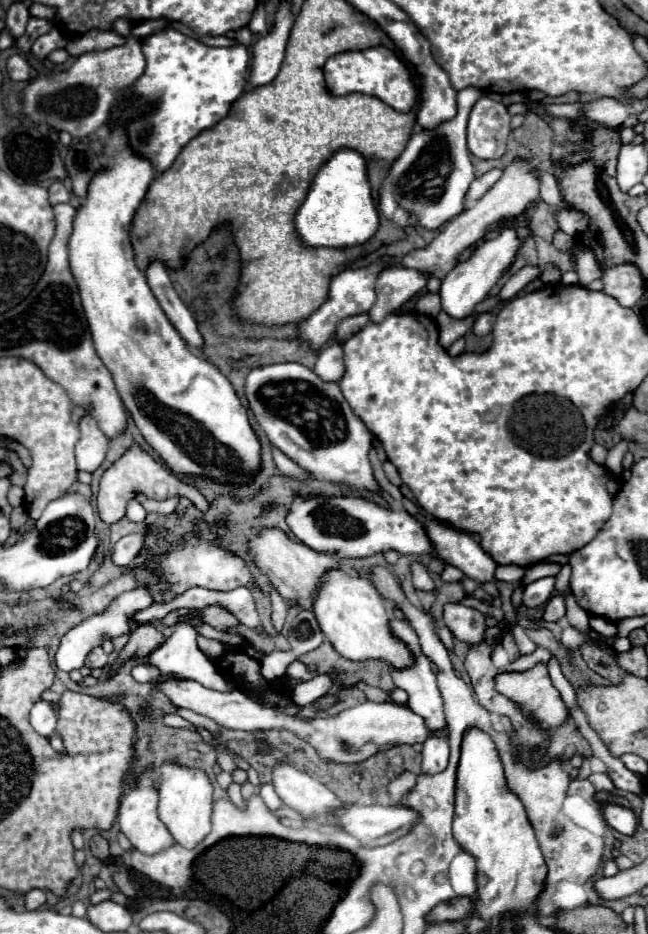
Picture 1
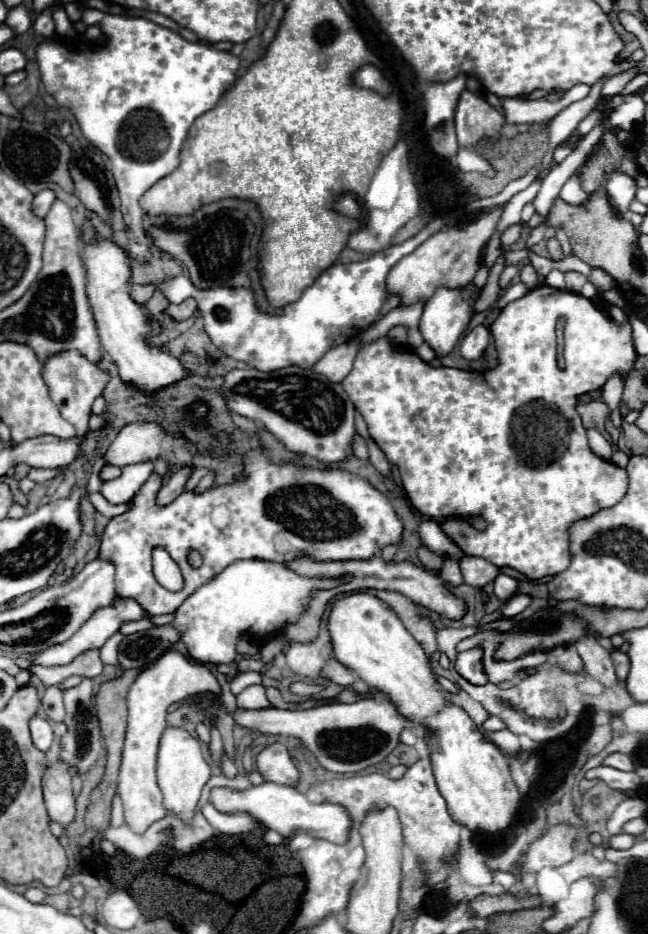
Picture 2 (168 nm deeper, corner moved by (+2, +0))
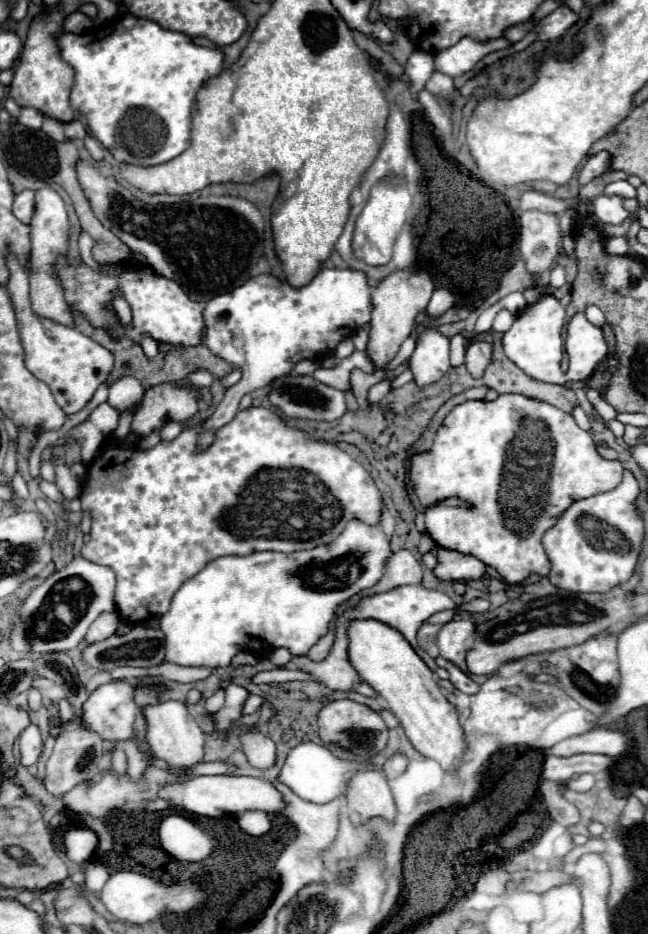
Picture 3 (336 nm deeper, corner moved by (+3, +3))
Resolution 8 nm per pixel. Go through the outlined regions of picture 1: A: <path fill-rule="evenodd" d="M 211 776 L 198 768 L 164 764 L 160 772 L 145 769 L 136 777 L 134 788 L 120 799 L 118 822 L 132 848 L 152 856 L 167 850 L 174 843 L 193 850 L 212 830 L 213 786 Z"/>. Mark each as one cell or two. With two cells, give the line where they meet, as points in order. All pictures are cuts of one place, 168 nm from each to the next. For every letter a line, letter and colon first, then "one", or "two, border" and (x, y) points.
A: two, border (159, 772), (157, 814), (175, 842)

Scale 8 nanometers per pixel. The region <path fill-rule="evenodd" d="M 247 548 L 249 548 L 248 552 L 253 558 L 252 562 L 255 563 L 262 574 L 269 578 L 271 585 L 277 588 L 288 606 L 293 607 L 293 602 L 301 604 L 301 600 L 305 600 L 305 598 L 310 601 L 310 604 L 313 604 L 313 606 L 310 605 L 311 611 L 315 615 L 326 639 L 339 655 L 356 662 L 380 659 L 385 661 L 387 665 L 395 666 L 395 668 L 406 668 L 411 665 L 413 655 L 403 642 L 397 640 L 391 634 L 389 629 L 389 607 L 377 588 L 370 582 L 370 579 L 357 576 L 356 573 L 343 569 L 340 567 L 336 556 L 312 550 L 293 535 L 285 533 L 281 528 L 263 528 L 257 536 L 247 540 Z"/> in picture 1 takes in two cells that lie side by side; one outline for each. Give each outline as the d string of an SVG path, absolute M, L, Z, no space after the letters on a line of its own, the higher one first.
M263 528L257 536L247 540L247 548L253 558L252 562L269 578L271 585L277 588L290 607L293 607L293 602L301 604L305 598L311 601L316 595L319 577L331 568L340 567L336 556L312 550L281 528Z
M342 567L331 568L319 577L316 595L310 604L326 639L344 658L356 662L380 659L395 668L406 668L413 662L407 646L391 634L389 607L370 579Z

